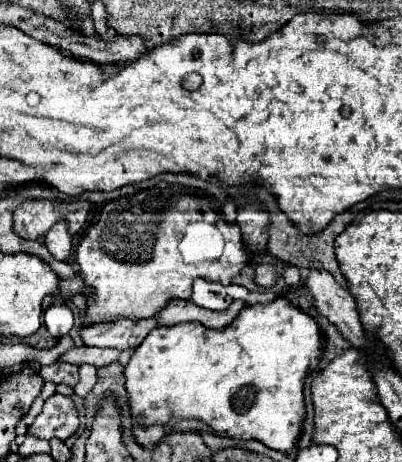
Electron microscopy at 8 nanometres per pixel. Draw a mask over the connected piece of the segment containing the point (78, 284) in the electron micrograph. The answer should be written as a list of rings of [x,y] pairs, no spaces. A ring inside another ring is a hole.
[[[79,274],[71,279],[59,281],[60,292],[65,301],[71,300],[74,294],[81,293],[83,287],[84,283]]]

